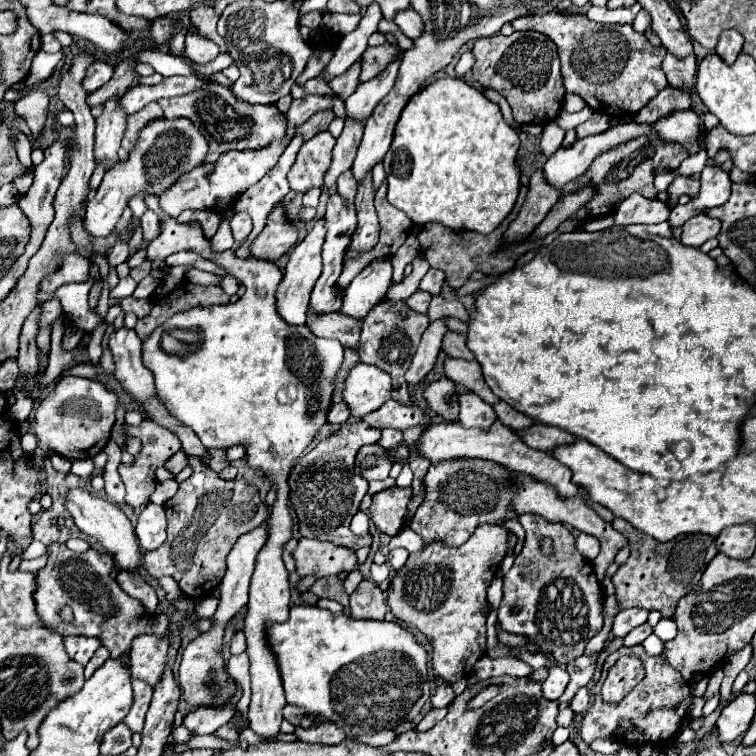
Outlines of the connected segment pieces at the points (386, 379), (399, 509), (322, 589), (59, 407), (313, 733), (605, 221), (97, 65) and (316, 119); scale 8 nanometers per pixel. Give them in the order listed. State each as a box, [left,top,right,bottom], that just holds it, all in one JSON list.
[[344,362,390,418],[370,488,412,534],[308,578,348,608],[34,376,118,460],[294,722,346,744],[585,214,613,232],[82,60,114,92],[296,112,334,142]]

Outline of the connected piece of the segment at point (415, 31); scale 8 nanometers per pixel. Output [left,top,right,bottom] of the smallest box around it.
[396,8,422,40]

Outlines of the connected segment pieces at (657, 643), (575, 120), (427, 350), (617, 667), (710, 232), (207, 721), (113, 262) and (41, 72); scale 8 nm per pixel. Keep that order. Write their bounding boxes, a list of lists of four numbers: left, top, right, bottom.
[[642,634,662,656],[556,106,592,130],[406,316,448,384],[602,656,644,702],[682,214,722,246],[182,680,242,734],[106,244,130,266],[26,52,62,88]]

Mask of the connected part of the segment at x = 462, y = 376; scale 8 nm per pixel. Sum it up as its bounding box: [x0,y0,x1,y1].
[444,358,498,404]

